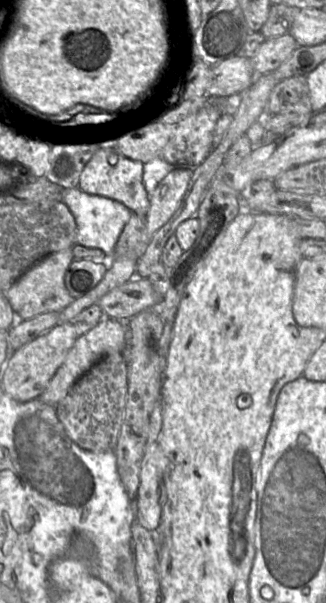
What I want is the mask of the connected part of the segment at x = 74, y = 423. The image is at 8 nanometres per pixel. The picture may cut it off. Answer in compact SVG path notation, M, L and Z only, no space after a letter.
M122 352L110 353L80 377L56 405L56 414L68 437L93 452L115 450L127 399L127 364Z

